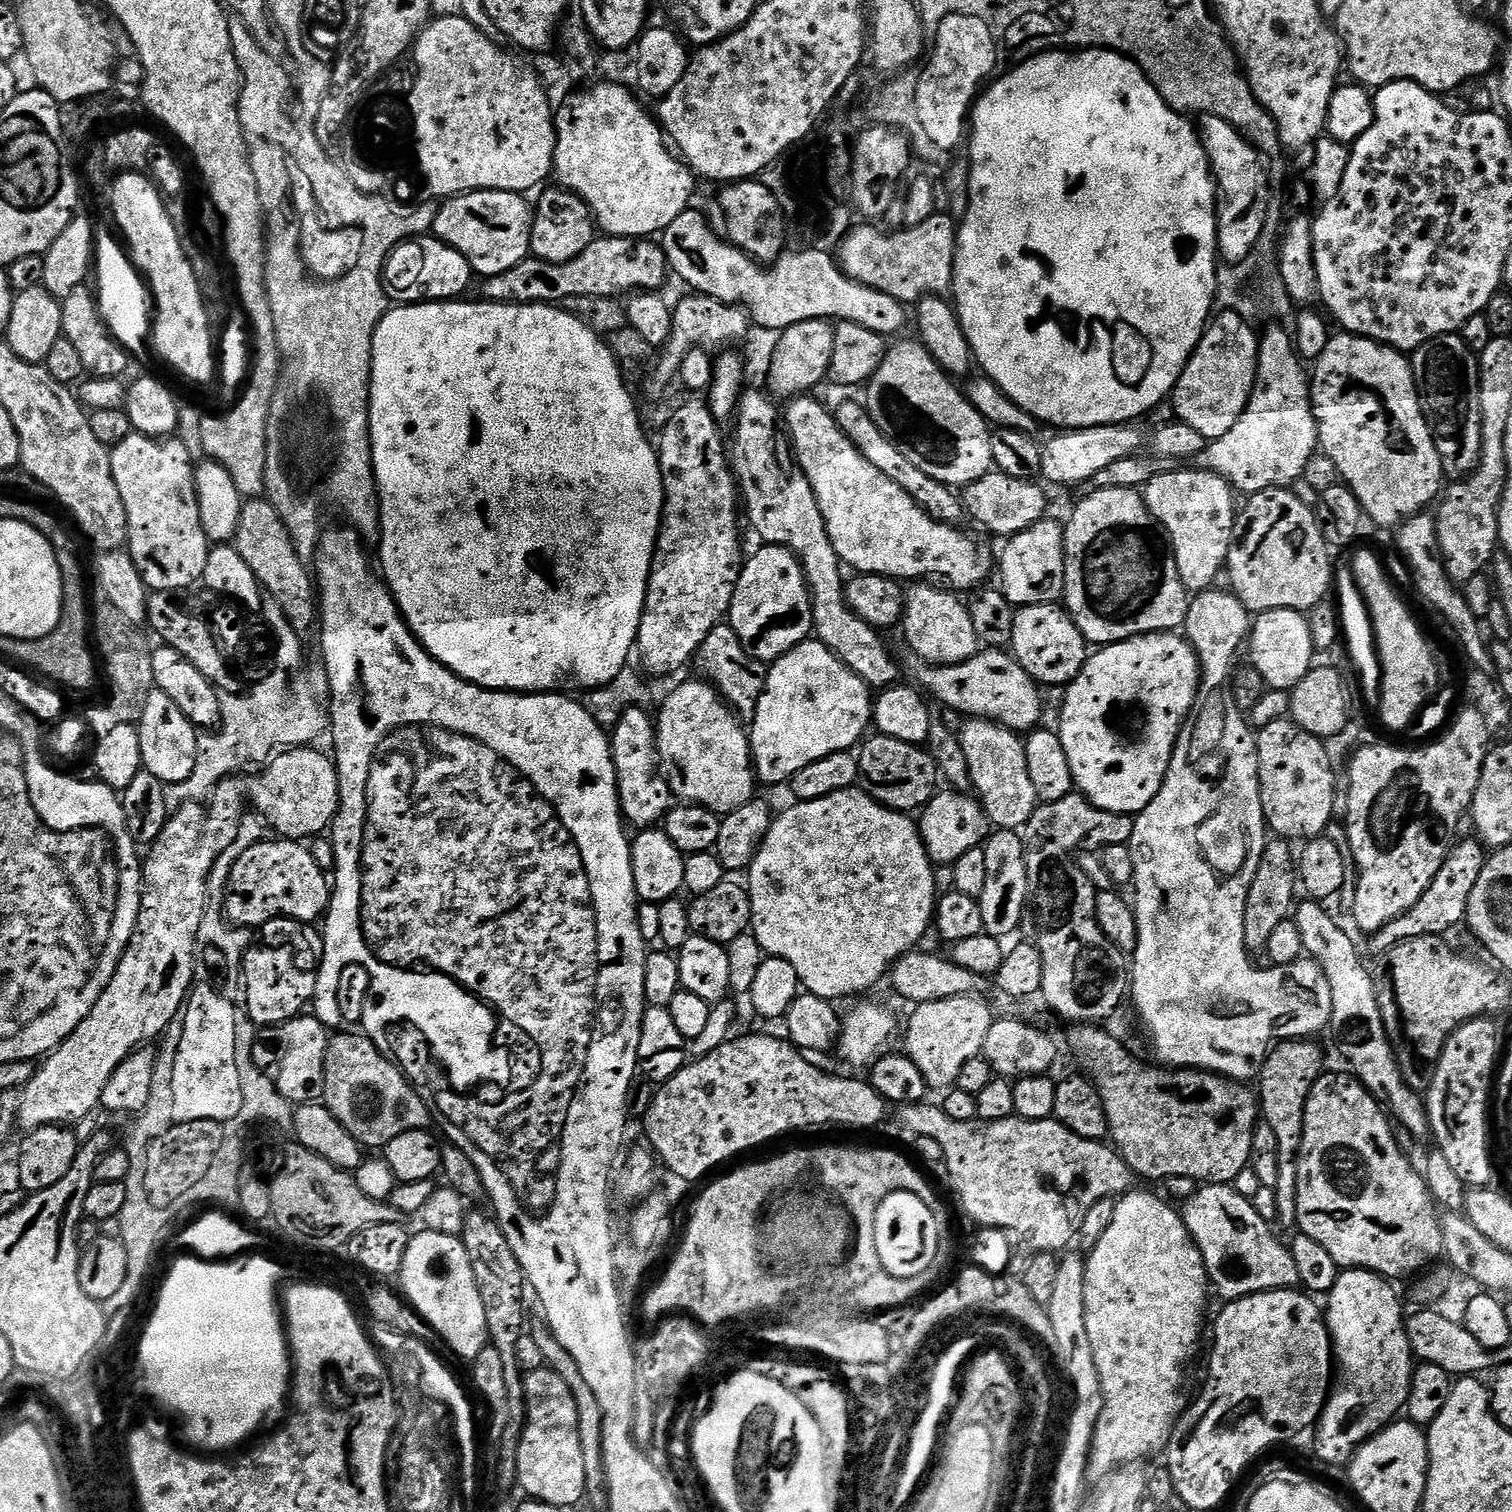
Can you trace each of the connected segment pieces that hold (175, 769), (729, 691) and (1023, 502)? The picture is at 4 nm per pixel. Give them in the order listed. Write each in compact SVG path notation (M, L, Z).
M154 690L150 698L146 698L146 710L142 710L138 727L143 771L154 774L154 778L161 780L165 786L187 785L201 755L196 725L190 722L190 718L186 718L186 714L182 714L182 710L178 710L178 705L165 692Z
M721 622L717 624L714 630L710 630L710 634L706 638L706 642L702 642L700 651L694 657L694 664L700 667L699 675L707 678L714 685L717 692L724 697L725 701L730 705L733 712L741 721L751 722L756 716L758 710L758 702L764 693L766 686L766 678L768 677L769 665L765 661L754 658L746 650L746 646L738 638L738 634L727 623Z
M993 470L963 487L961 500L969 517L986 526L992 533L1011 538L1045 519L1048 496L1037 481L1010 478L1004 472Z

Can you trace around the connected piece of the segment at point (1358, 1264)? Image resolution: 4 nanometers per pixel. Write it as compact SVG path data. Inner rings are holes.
M1325 1071L1313 1082L1308 1095L1298 1162L1299 1231L1324 1247L1341 1269L1367 1268L1385 1278L1415 1277L1445 1255L1441 1213L1436 1212L1438 1204L1421 1169L1407 1160L1397 1133L1392 1133L1393 1121L1381 1101L1355 1075L1347 1075Z

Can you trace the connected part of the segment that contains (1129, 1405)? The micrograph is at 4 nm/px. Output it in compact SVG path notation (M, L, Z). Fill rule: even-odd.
M1129 1190L1116 1200L1114 1218L1110 1221L1110 1227L1106 1234L1098 1238L1098 1242L1086 1256L1086 1290L1085 1290L1085 1320L1086 1331L1090 1334L1093 1343L1094 1358L1098 1372L1098 1384L1104 1396L1104 1409L1101 1412L1093 1436L1092 1451L1088 1455L1087 1475L1107 1478L1113 1472L1125 1467L1136 1466L1147 1456L1155 1452L1163 1453L1169 1447L1172 1440L1172 1431L1176 1428L1176 1419L1184 1408L1184 1371L1188 1363L1196 1356L1200 1348L1200 1339L1204 1336L1204 1311L1208 1308L1208 1288L1210 1292L1210 1277L1208 1268L1204 1265L1204 1253L1199 1246L1192 1241L1187 1226L1184 1225L1184 1217L1176 1212L1164 1200L1159 1200L1152 1192L1136 1192Z

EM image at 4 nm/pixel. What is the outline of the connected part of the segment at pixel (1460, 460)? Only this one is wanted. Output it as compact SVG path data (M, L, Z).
M1459 334L1439 336L1411 353L1410 363L1422 414L1432 431L1444 475L1460 482L1475 472L1482 454L1482 406L1480 405L1480 362Z

